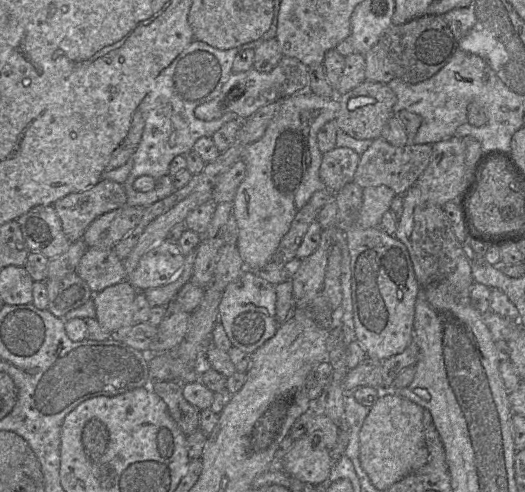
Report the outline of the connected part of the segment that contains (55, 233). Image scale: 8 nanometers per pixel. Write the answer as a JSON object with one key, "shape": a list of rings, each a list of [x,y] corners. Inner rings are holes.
{"shape":[[[53,205],[36,206],[16,220],[30,251],[42,253],[50,260],[69,248],[71,242],[63,232],[61,220]]]}

